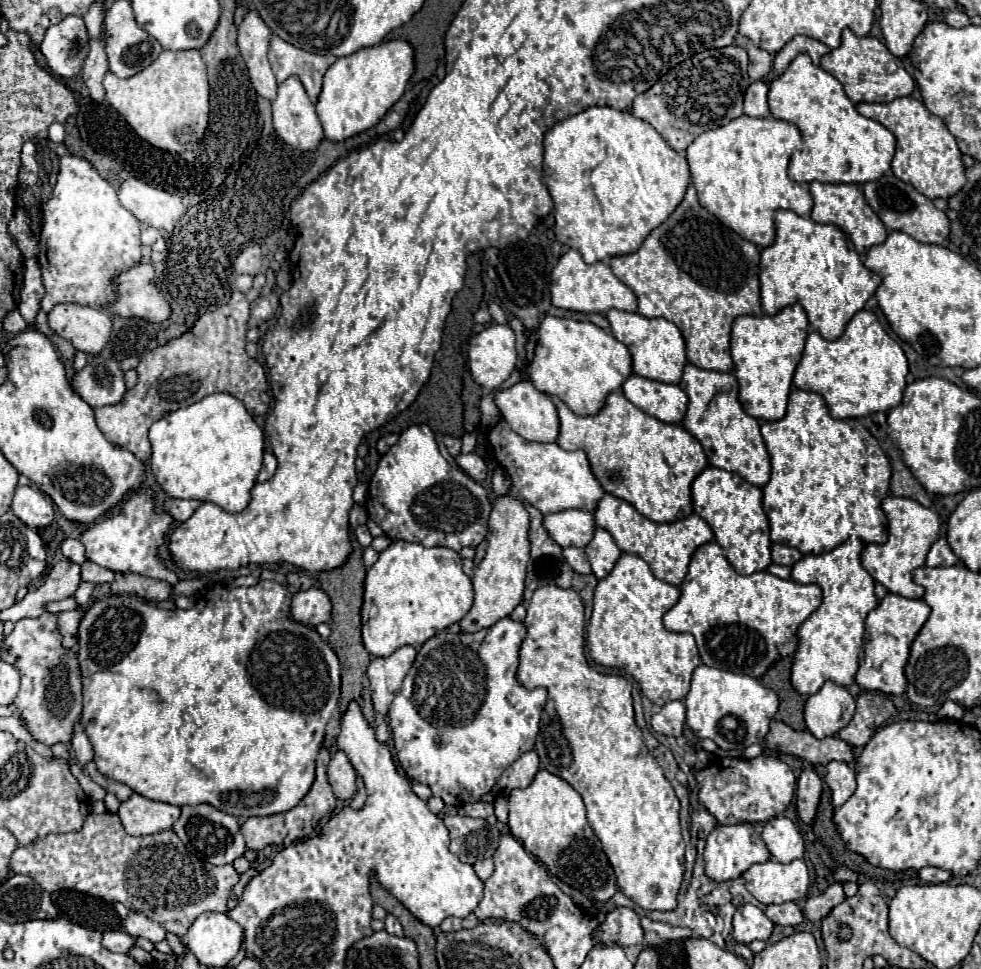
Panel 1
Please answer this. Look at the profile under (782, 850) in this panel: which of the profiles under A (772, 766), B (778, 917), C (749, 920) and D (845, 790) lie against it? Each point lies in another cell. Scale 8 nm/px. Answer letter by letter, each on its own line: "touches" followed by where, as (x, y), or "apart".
A: touches (772, 817)
B: apart
C: apart
D: apart

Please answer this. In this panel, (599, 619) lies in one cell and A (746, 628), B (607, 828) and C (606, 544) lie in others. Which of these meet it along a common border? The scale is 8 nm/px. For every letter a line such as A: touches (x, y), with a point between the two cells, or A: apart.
A: touches (680, 632)
B: touches (585, 639)
C: touches (612, 569)

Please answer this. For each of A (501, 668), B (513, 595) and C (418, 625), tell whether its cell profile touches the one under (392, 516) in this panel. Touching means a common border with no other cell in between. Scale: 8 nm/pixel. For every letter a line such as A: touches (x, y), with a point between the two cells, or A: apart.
A: apart
B: touches (487, 522)
C: touches (426, 545)

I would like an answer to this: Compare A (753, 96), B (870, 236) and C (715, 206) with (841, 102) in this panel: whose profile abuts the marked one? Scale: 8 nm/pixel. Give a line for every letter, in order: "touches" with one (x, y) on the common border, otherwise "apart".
A: touches (767, 99)
B: touches (835, 183)
C: touches (795, 150)

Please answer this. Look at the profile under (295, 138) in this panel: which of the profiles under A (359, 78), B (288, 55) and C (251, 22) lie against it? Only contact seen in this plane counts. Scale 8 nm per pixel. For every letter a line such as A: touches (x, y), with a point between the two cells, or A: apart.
A: touches (319, 121)
B: touches (301, 85)
C: touches (276, 93)

